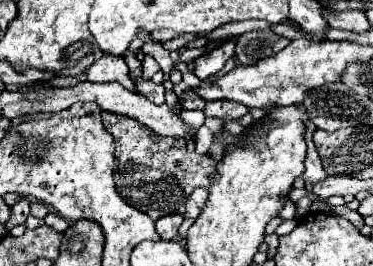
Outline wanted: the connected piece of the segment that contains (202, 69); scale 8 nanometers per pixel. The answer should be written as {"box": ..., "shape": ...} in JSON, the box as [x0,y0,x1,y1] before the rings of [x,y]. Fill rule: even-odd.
{"box":[195,36,237,80],"shape":[[[237,36],[223,40],[217,48],[213,48],[213,50],[205,52],[203,56],[199,56],[199,58],[195,60],[195,76],[199,76],[201,80],[205,80],[207,76],[219,72],[219,70],[225,66],[225,62],[227,62],[229,58],[233,58],[233,48],[235,48],[235,44],[237,44]]]}

